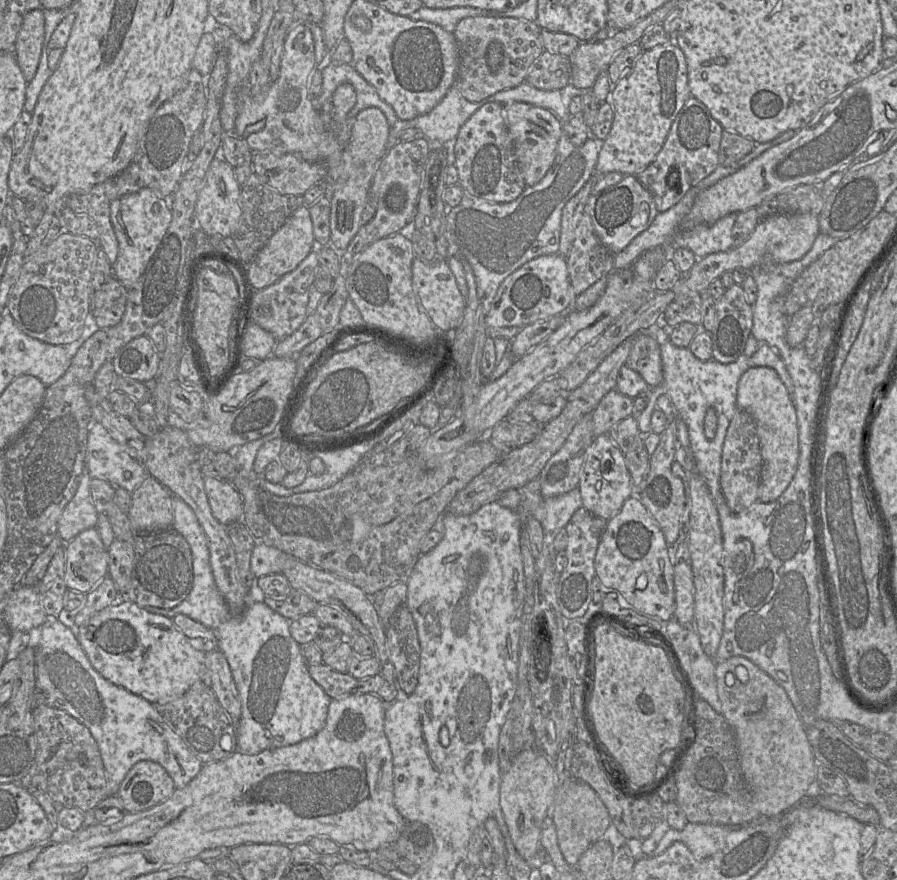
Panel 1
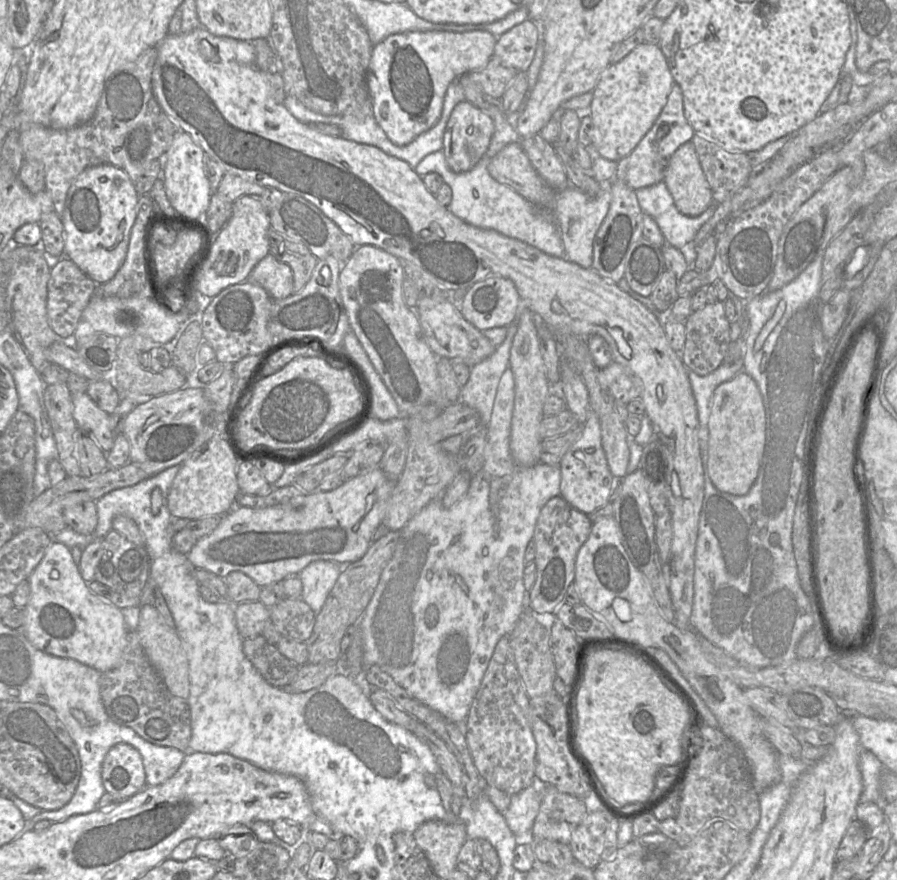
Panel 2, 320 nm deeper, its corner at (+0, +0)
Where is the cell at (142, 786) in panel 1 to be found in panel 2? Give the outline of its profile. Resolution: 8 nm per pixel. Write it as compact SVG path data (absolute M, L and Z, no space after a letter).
M115 744L103 760L101 777L106 792L116 799L133 796L146 786L141 754L129 744Z

